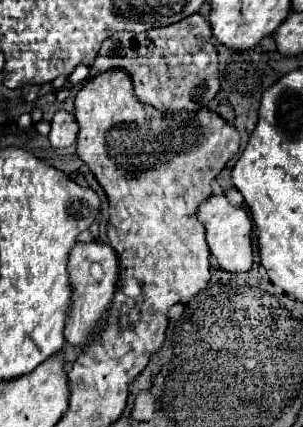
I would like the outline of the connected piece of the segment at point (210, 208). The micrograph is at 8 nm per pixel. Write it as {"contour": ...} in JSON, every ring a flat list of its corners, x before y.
{"contour":[[211,196,199,206,199,220,207,230,207,244,211,254,215,256,219,268,227,272,247,272,253,264,253,248,251,248,251,230,253,224,245,210,235,208,229,200,221,196]]}

